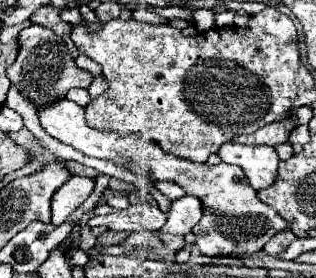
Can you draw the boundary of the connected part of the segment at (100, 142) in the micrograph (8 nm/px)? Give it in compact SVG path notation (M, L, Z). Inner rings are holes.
M57 99L51 105L37 107L39 113L39 125L47 135L53 139L75 147L77 151L97 157L97 159L107 159L107 161L121 161L121 159L131 159L137 165L145 165L155 181L173 181L183 185L183 189L189 195L199 197L205 203L205 213L201 221L195 225L193 233L197 237L197 247L205 257L225 257L225 255L253 254L262 250L265 244L277 233L289 229L289 223L269 205L259 201L257 191L247 183L243 171L235 165L197 165L193 161L181 161L179 157L169 157L159 145L137 141L137 137L127 135L127 137L117 137L117 133L107 133L107 131L97 131L87 125L83 117L83 107L69 99Z

